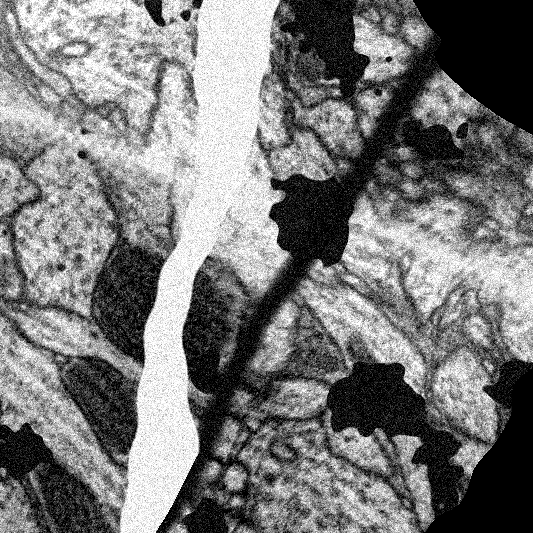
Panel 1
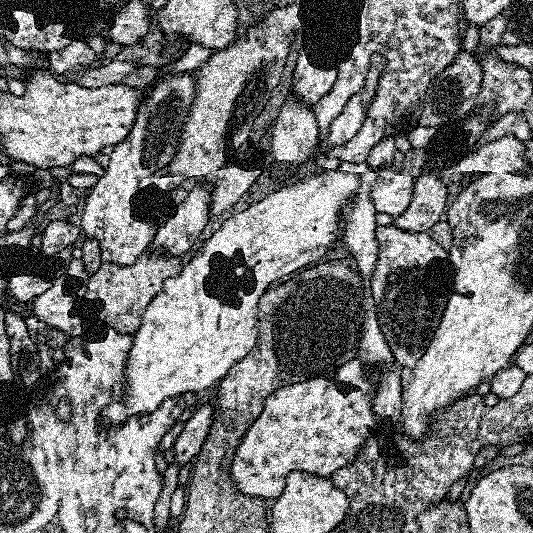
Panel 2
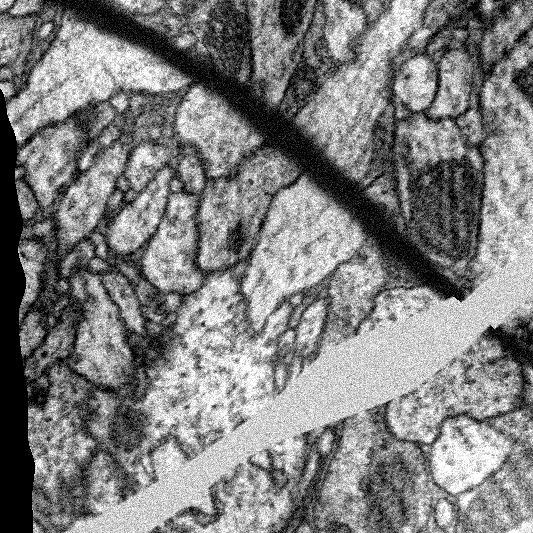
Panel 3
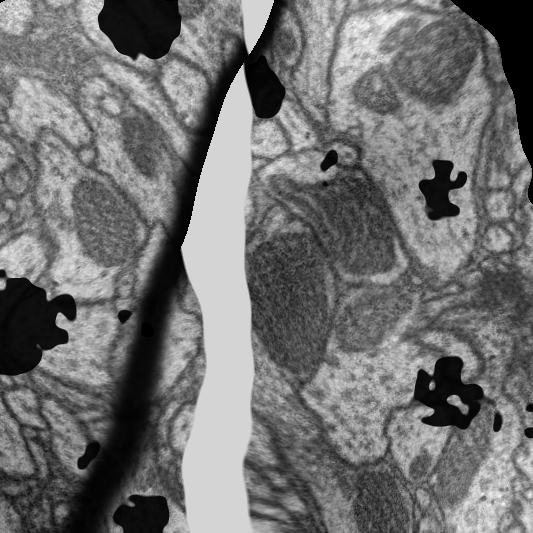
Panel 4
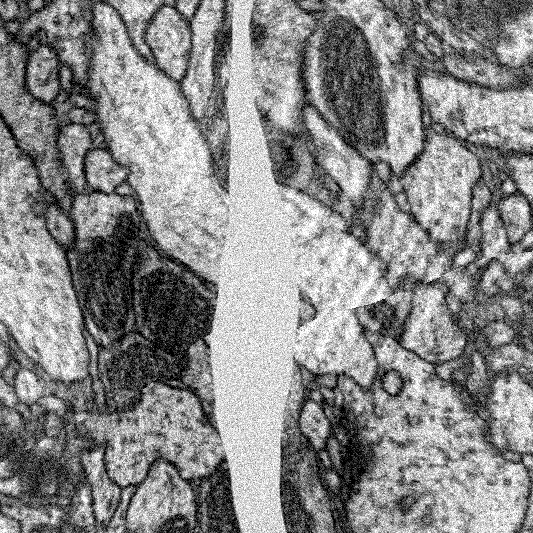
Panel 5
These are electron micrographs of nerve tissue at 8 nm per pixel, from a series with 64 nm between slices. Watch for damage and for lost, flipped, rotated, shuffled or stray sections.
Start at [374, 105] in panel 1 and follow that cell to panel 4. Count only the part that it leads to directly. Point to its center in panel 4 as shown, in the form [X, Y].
[72, 452]

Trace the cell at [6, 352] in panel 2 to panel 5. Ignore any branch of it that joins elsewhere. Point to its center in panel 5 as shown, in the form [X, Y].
[521, 426]

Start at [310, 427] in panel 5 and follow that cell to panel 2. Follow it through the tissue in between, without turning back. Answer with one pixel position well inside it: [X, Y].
[196, 430]

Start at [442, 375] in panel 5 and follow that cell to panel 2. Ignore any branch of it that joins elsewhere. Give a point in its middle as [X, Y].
[47, 340]

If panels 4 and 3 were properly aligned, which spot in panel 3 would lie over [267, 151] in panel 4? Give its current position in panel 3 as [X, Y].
[413, 98]

